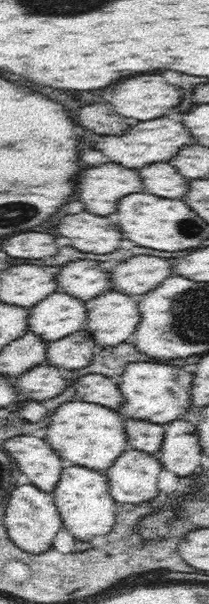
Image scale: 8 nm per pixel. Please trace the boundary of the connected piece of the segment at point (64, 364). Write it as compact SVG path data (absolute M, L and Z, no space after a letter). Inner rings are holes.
M81 330L64 338L50 341L46 348L46 361L68 372L88 366L92 362L94 339L90 331Z

